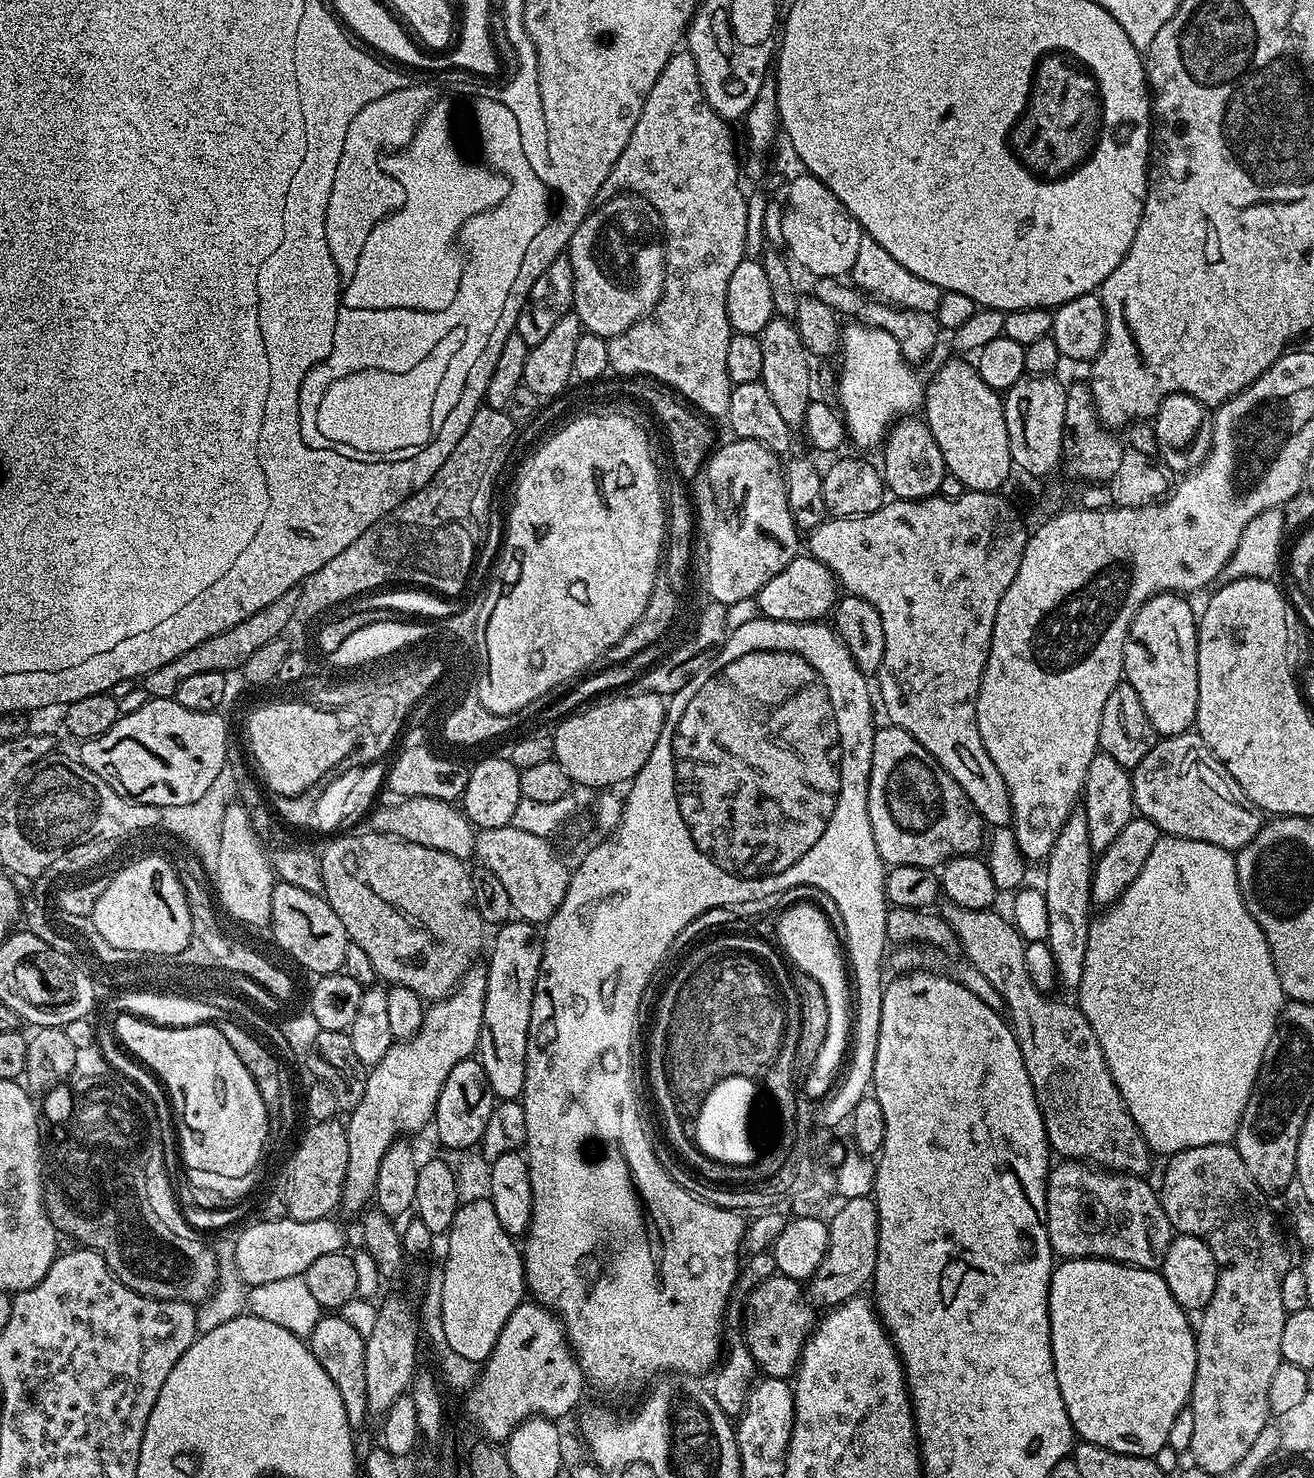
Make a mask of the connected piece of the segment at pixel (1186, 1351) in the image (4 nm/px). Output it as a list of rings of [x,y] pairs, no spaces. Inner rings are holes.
[[[1061,1259],[1053,1267],[1048,1295],[1048,1317],[1050,1318],[1050,1346],[1054,1358],[1054,1374],[1058,1378],[1058,1390],[1062,1390],[1062,1402],[1066,1406],[1071,1431],[1080,1435],[1086,1444],[1095,1444],[1098,1448],[1114,1450],[1118,1454],[1146,1456],[1154,1458],[1158,1450],[1168,1447],[1168,1435],[1178,1410],[1189,1407],[1196,1373],[1196,1333],[1189,1313],[1170,1294],[1163,1275],[1150,1268],[1135,1268],[1129,1264],[1120,1264],[1116,1260],[1065,1260]]]

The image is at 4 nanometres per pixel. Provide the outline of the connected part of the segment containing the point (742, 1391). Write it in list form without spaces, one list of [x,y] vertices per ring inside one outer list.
[[[771,1251],[753,1252],[741,1263],[739,1272],[736,1273],[736,1285],[732,1288],[732,1299],[728,1301],[728,1310],[726,1313],[727,1327],[724,1329],[724,1342],[722,1359],[715,1369],[714,1375],[710,1380],[710,1391],[714,1402],[726,1413],[729,1418],[739,1417],[743,1412],[748,1395],[752,1385],[758,1379],[758,1369],[756,1359],[752,1351],[746,1346],[744,1333],[741,1328],[742,1313],[744,1310],[744,1301],[766,1278],[777,1275],[776,1259],[772,1256]]]

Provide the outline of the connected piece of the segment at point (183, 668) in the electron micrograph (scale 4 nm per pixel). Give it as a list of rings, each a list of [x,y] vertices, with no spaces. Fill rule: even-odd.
[[[299,588],[286,590],[286,594],[278,598],[278,602],[270,602],[270,606],[258,610],[258,614],[250,614],[250,618],[238,622],[238,626],[230,626],[228,632],[214,634],[214,638],[206,638],[206,642],[198,642],[194,650],[186,650],[186,654],[178,654],[174,662],[166,662],[166,666],[158,666],[158,670],[143,677],[143,688],[152,698],[170,700],[175,697],[178,686],[182,686],[182,682],[186,682],[186,678],[194,674],[206,674],[207,672],[231,674],[235,668],[236,671],[243,669],[246,658],[250,658],[254,650],[266,646],[266,642],[274,642],[285,635],[284,631],[292,624],[299,597]]]

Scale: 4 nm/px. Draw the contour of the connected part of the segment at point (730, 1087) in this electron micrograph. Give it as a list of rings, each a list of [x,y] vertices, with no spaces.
[[[749,1076],[726,1077],[715,1084],[714,1089],[703,1100],[692,1126],[692,1138],[696,1147],[710,1159],[726,1163],[729,1167],[739,1168],[750,1164],[756,1158],[750,1140],[750,1108],[756,1098],[755,1079]]]

